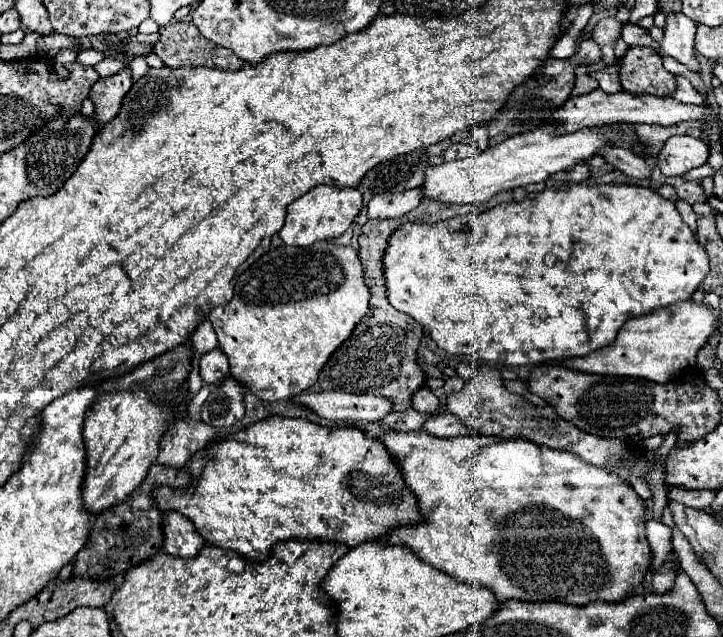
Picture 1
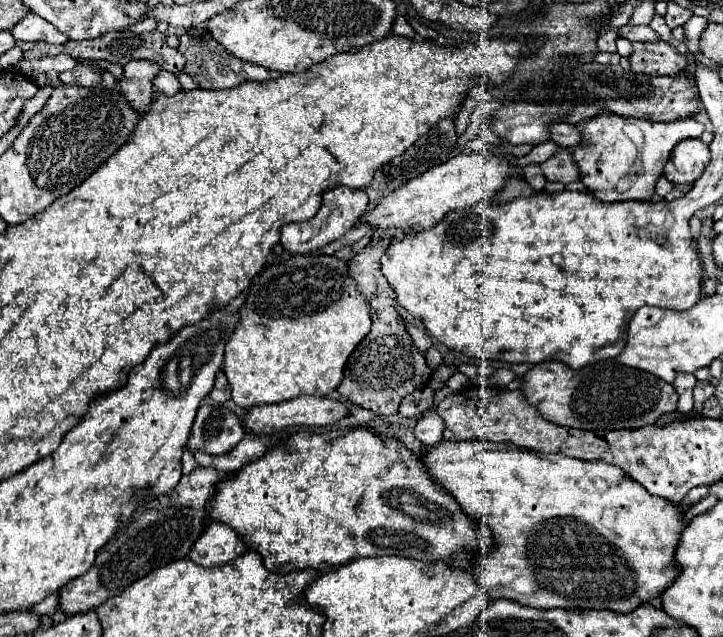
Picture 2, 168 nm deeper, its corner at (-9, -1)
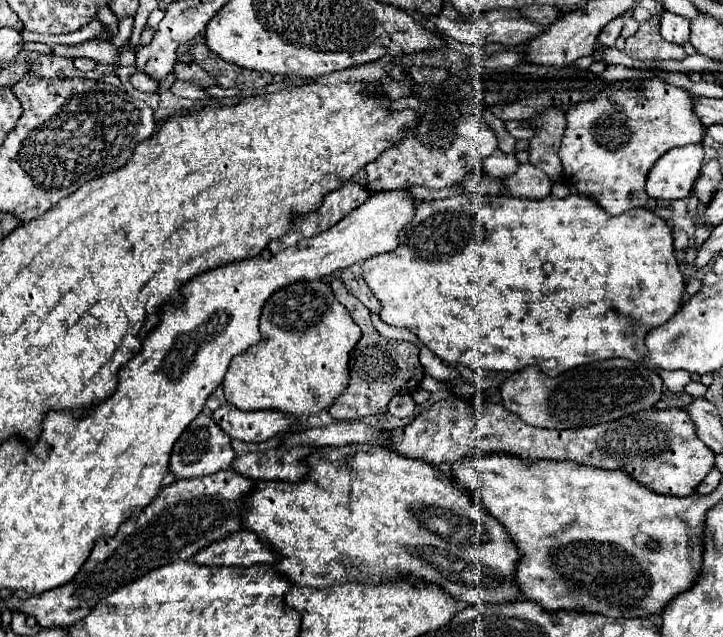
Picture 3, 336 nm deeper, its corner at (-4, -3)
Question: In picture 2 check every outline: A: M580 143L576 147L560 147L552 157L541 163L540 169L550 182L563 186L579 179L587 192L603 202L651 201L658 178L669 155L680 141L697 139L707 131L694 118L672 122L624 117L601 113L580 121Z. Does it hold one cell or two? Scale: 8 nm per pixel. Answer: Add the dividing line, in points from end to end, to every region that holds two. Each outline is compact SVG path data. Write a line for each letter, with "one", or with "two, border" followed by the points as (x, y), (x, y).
A: two, border (569, 148), (571, 160), (575, 164), (579, 178)

